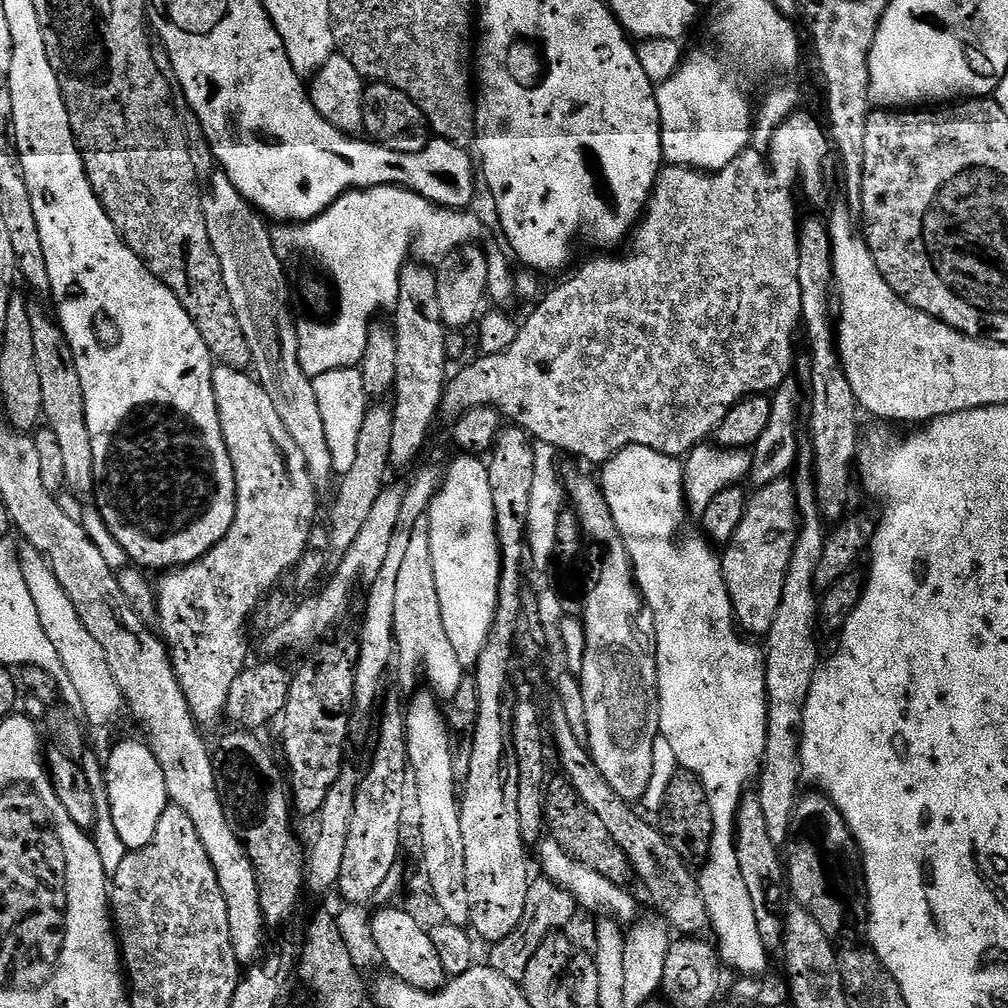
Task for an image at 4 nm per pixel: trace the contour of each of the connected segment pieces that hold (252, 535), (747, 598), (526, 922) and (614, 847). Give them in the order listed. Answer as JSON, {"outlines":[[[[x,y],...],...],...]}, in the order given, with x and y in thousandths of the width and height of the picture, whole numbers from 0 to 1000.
{"outlines":[[[[220,361],[211,364],[210,378],[212,379],[214,398],[218,404],[220,431],[224,435],[224,442],[226,443],[226,449],[230,455],[232,470],[234,471],[234,509],[232,510],[232,518],[228,522],[224,534],[212,541],[199,556],[194,556],[191,560],[185,561],[184,563],[164,566],[160,570],[163,572],[160,573],[159,579],[157,575],[157,578],[154,580],[155,609],[157,620],[159,619],[160,623],[158,623],[158,626],[166,638],[167,646],[171,653],[171,661],[175,666],[177,677],[181,681],[181,688],[185,692],[187,703],[190,706],[190,713],[198,720],[216,717],[218,710],[220,714],[226,700],[226,693],[228,692],[228,681],[232,681],[232,673],[236,673],[236,669],[241,667],[247,658],[246,615],[248,619],[258,600],[262,598],[267,588],[277,580],[274,578],[281,571],[283,574],[284,569],[289,568],[296,557],[302,553],[303,548],[307,547],[306,531],[309,530],[310,519],[313,516],[313,488],[315,488],[315,481],[312,479],[310,472],[306,468],[304,454],[300,454],[300,446],[296,446],[296,441],[292,439],[292,435],[288,435],[288,431],[284,428],[284,423],[280,423],[280,415],[276,415],[276,407],[272,407],[272,399],[268,399],[268,391],[264,391],[264,387],[258,381],[257,377],[254,376],[253,372],[247,371],[245,368],[237,365],[229,365]]],[[[785,475],[769,476],[745,489],[736,522],[732,522],[732,530],[716,548],[726,608],[743,632],[761,632],[764,621],[768,621],[768,609],[772,609],[772,597],[776,597],[776,581],[793,529],[794,509],[790,507],[790,485]]],[[[529,872],[525,876],[518,914],[502,931],[491,934],[485,939],[487,940],[486,952],[484,952],[485,959],[494,962],[495,965],[502,967],[512,975],[517,975],[520,972],[522,962],[525,960],[530,946],[534,944],[535,938],[542,930],[546,926],[563,922],[571,905],[573,906],[572,895],[563,883],[546,872],[535,872]]],[[[549,773],[545,777],[540,796],[542,821],[547,832],[552,833],[554,839],[558,839],[558,843],[562,843],[565,851],[577,855],[577,859],[585,859],[585,863],[597,867],[597,871],[605,871],[605,875],[616,879],[626,878],[629,873],[627,857],[621,851],[621,847],[617,847],[617,839],[609,835],[605,823],[601,823],[600,817],[591,811],[589,804],[585,804],[585,800],[581,800],[581,796],[573,792],[564,774],[555,773]]]]}

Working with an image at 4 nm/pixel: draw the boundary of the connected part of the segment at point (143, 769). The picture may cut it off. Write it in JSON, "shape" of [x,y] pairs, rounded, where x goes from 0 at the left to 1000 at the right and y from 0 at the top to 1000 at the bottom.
{"shape":[[[123,734],[111,742],[107,756],[102,759],[102,777],[107,786],[109,808],[117,830],[127,843],[144,841],[157,823],[157,812],[169,801],[165,772],[157,752],[153,752],[146,737],[135,734]]]}

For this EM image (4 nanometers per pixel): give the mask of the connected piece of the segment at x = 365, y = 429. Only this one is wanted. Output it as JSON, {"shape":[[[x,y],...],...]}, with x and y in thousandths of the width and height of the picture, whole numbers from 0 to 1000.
{"shape":[[[373,399],[366,404],[359,415],[359,427],[355,430],[355,442],[349,449],[347,466],[336,473],[337,485],[333,488],[333,497],[329,500],[329,525],[325,528],[325,540],[333,554],[339,554],[347,546],[347,538],[355,534],[363,514],[375,490],[383,482],[381,476],[387,469],[387,438],[391,427],[393,406],[388,400]]]}

